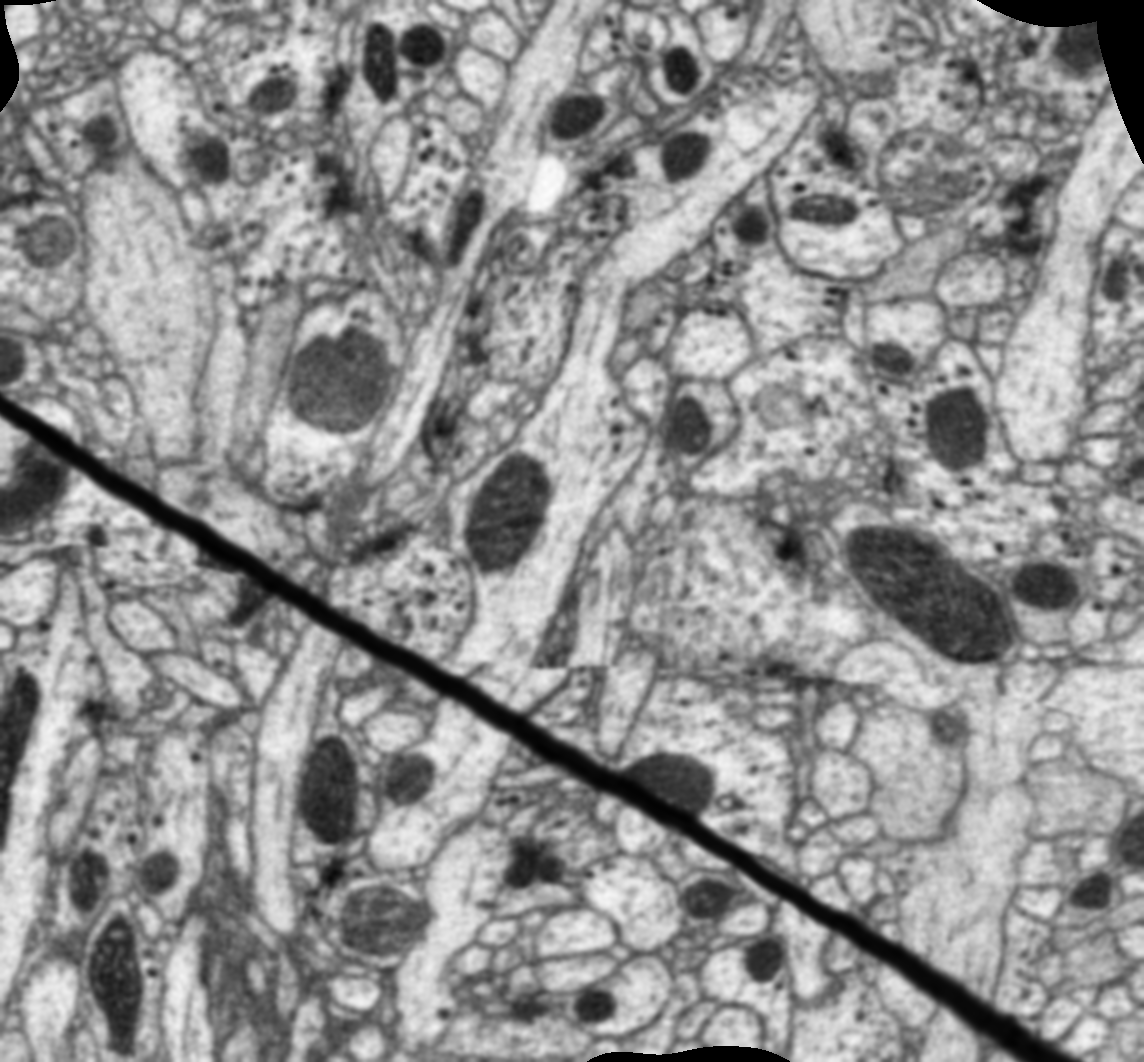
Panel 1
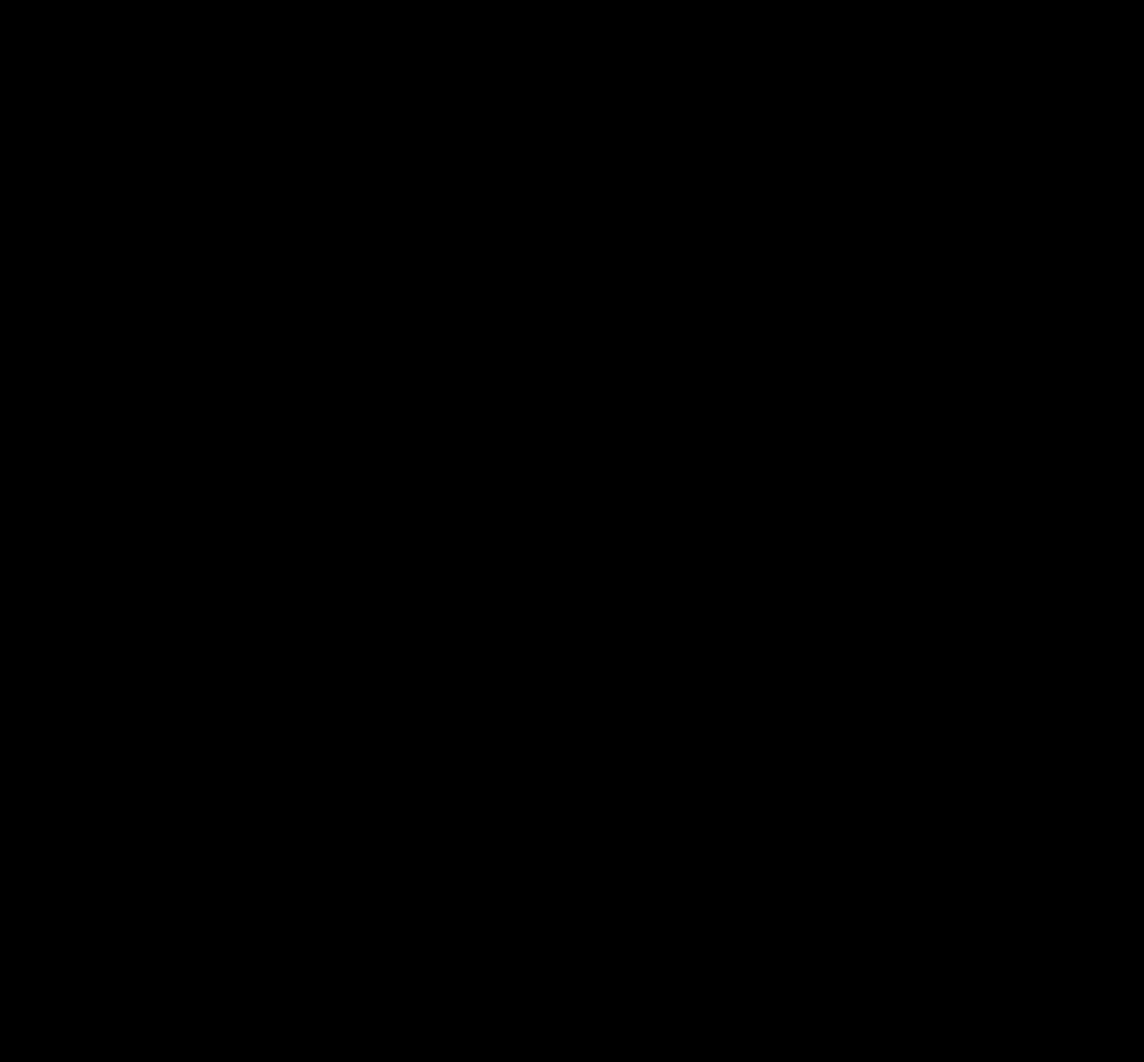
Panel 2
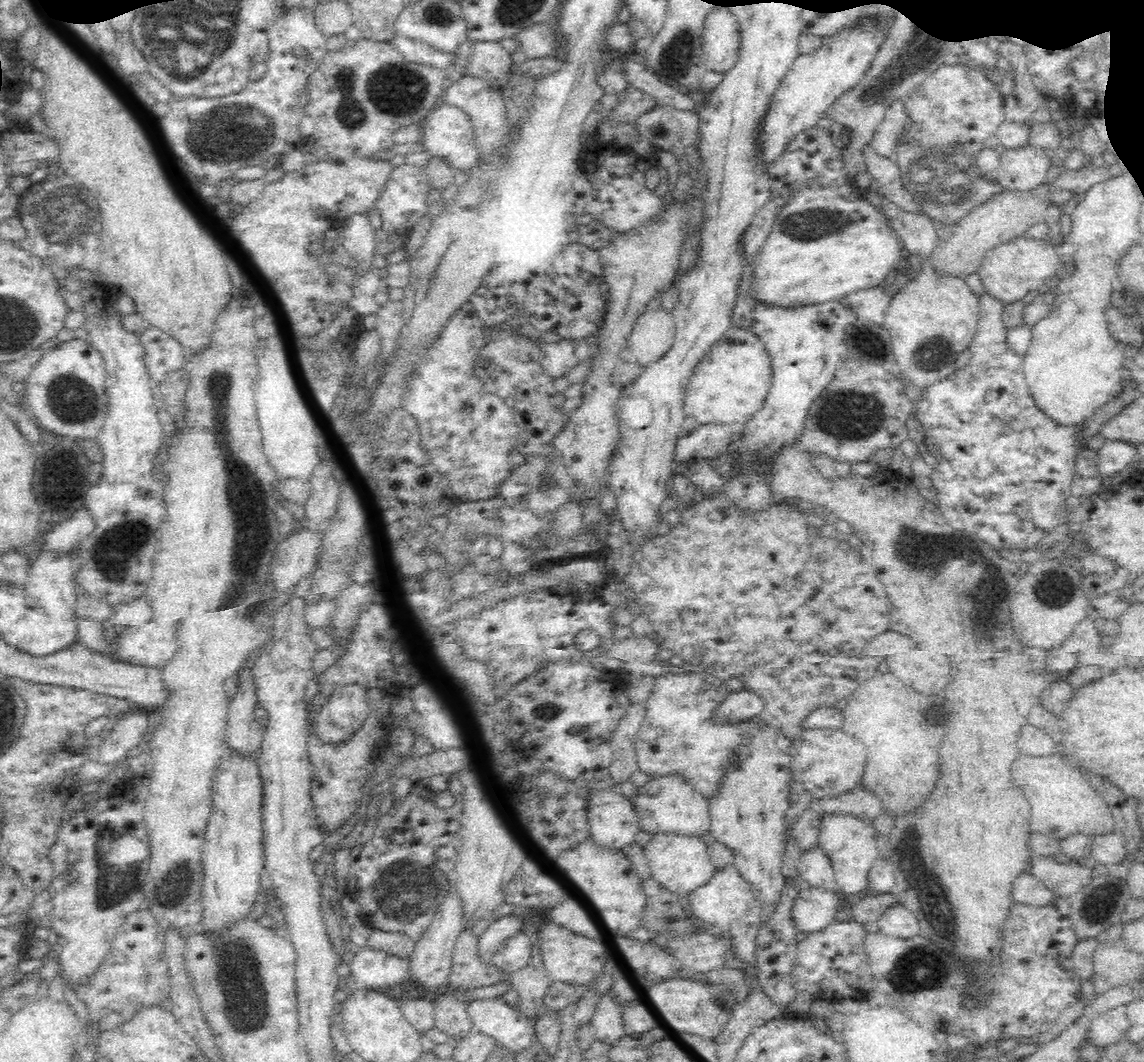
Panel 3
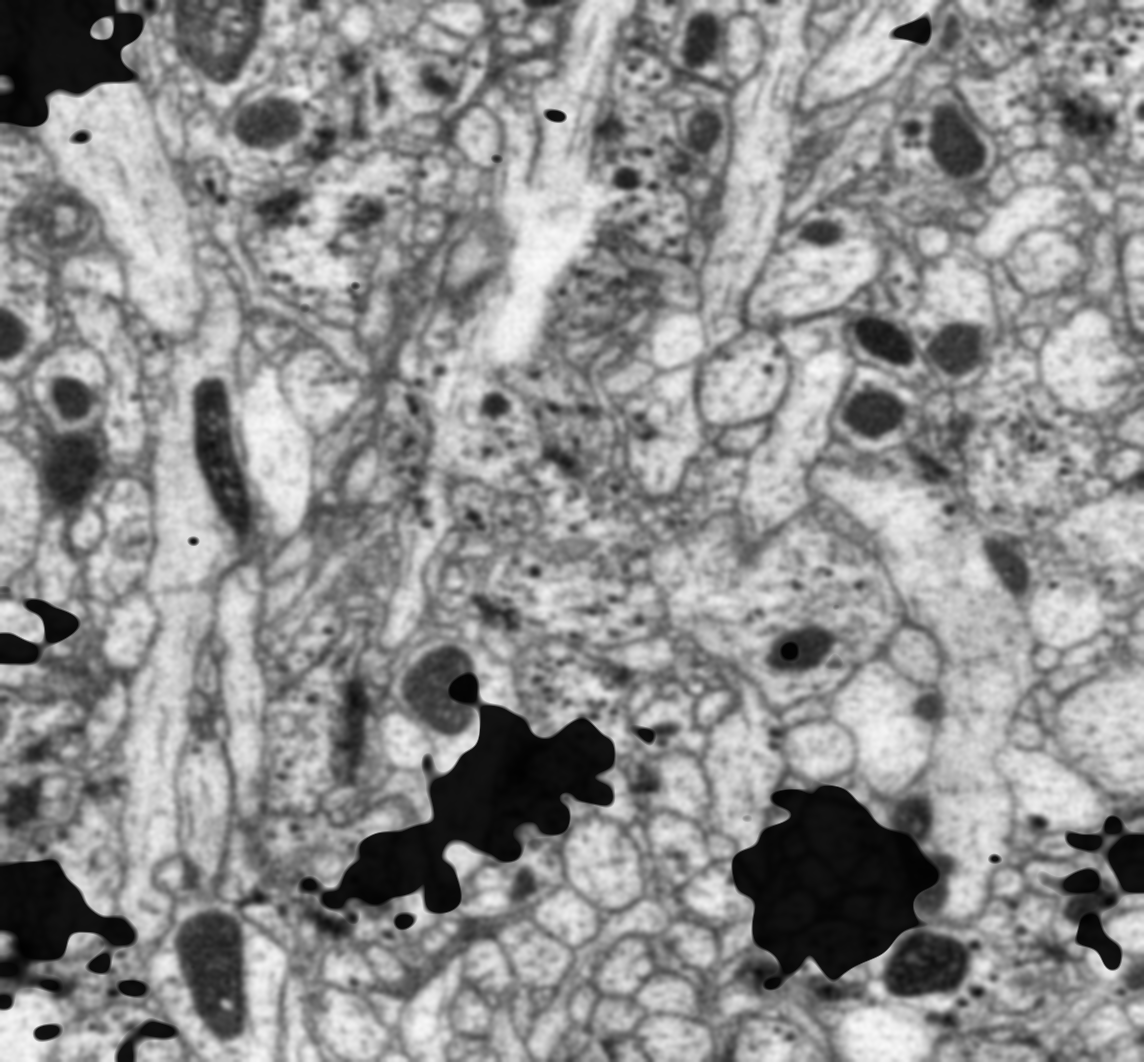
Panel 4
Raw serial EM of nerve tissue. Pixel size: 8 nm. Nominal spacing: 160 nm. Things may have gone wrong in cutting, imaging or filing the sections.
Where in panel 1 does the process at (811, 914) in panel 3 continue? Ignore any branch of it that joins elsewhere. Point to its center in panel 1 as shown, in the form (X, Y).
(826, 897)

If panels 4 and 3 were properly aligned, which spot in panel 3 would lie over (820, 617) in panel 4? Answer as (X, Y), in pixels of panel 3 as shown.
(802, 619)

